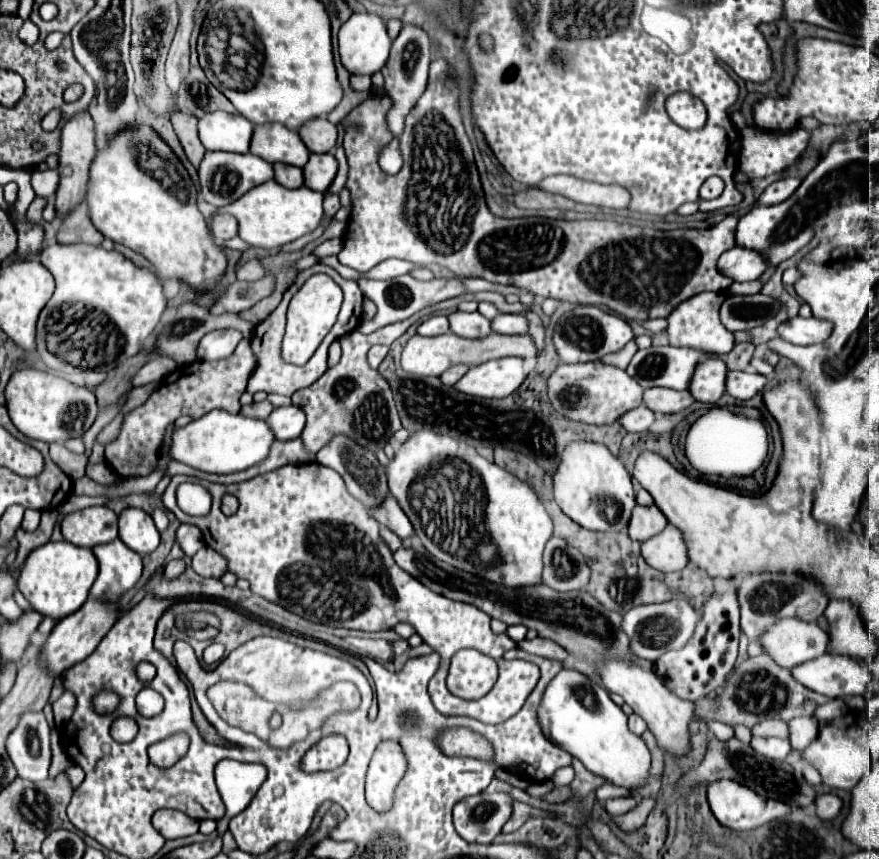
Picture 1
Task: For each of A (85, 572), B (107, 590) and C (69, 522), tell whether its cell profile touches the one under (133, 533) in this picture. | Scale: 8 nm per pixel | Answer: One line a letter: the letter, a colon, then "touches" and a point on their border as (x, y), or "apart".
A: apart
B: touches (130, 547)
C: touches (117, 527)

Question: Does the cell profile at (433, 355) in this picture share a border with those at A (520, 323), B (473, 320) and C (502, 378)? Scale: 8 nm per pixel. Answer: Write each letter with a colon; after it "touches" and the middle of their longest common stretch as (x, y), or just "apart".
A: touches (510, 335)
B: touches (469, 337)
C: touches (498, 358)

